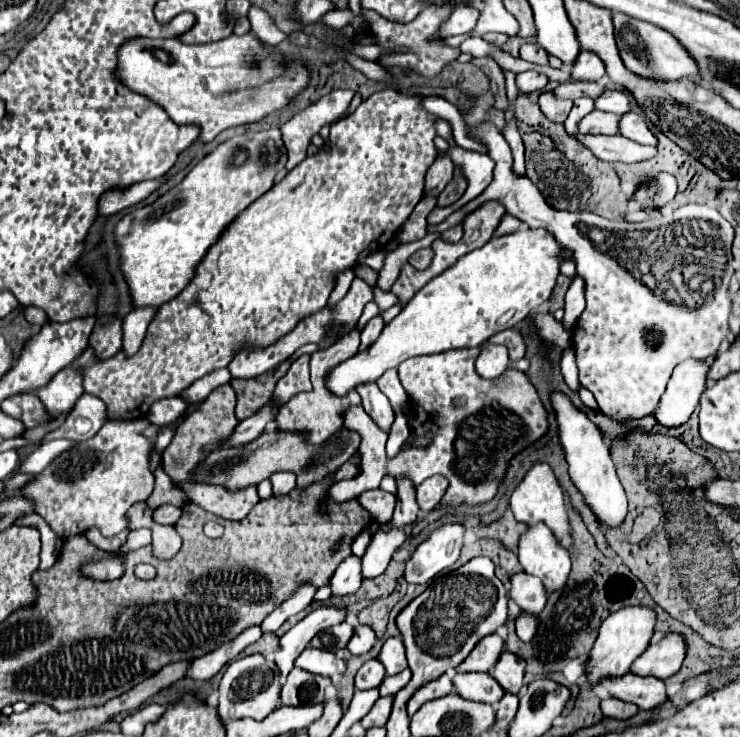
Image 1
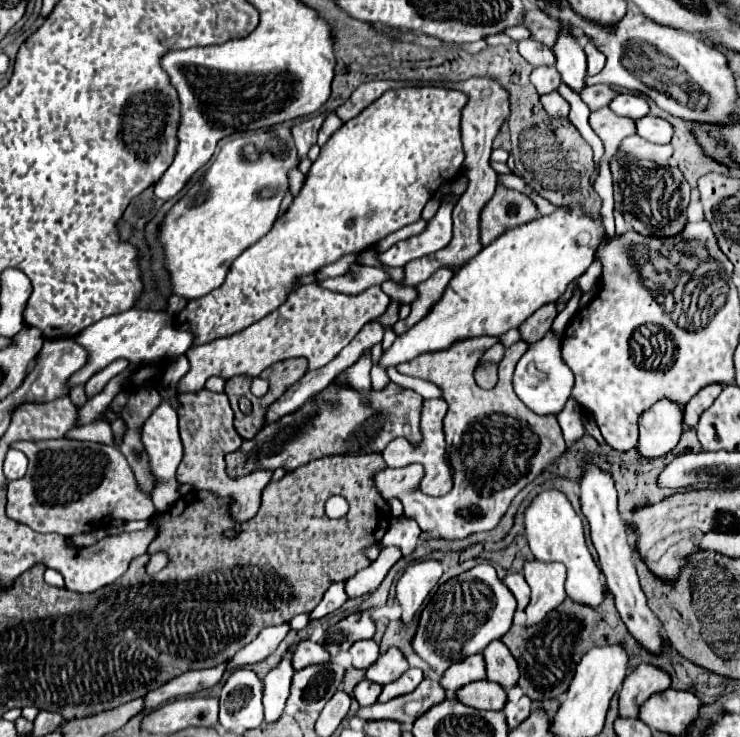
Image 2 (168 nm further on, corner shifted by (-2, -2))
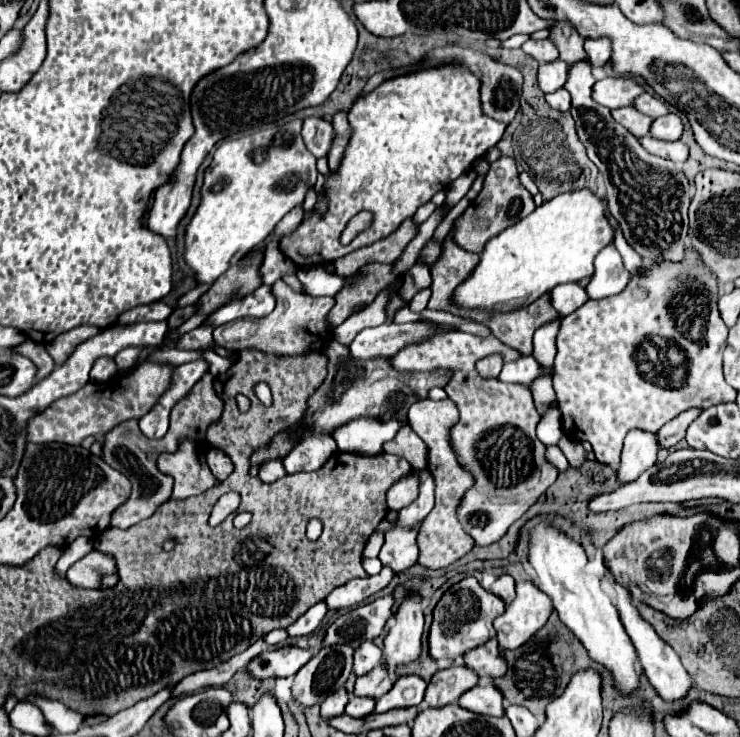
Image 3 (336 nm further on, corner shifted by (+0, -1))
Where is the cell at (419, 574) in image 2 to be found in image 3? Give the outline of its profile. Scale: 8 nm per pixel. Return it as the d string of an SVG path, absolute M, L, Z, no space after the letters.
M408 592L394 616L396 624L384 638L384 654L390 670L394 670L398 664L416 660L420 654L420 638L424 628L422 596L418 592Z

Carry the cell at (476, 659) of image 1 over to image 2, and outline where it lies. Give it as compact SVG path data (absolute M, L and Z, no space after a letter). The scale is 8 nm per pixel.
M470 655L468 659L448 667L444 677L440 679L440 685L448 693L456 693L460 687L464 687L464 685L468 685L472 681L480 681L480 679L486 679L484 657L482 655Z

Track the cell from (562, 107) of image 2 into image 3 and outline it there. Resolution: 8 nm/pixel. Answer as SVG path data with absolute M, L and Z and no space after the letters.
M560 88L560 90L552 92L552 94L546 94L546 102L550 102L550 106L560 110L560 112L570 110L570 94L564 88Z

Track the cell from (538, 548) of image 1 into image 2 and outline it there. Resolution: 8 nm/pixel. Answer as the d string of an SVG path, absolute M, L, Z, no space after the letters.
M528 561L524 565L524 579L532 589L530 603L524 609L526 621L524 625L540 623L552 609L556 609L564 599L564 581L566 571L560 563L542 563L542 561Z

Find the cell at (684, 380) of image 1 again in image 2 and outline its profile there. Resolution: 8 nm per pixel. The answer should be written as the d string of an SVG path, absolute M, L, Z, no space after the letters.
M662 399L644 411L644 415L640 415L638 429L638 455L644 459L662 457L670 453L680 441L684 431L682 407Z

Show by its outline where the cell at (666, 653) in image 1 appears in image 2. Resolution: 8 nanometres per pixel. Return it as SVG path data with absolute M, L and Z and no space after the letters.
M648 663L638 665L624 679L624 685L622 685L622 691L620 691L620 705L618 705L620 717L638 719L642 703L646 699L650 699L652 693L660 693L668 687L670 687L668 673L664 673L658 667L648 665Z

